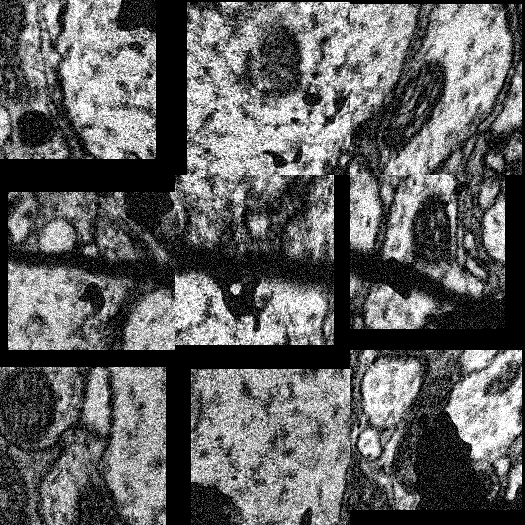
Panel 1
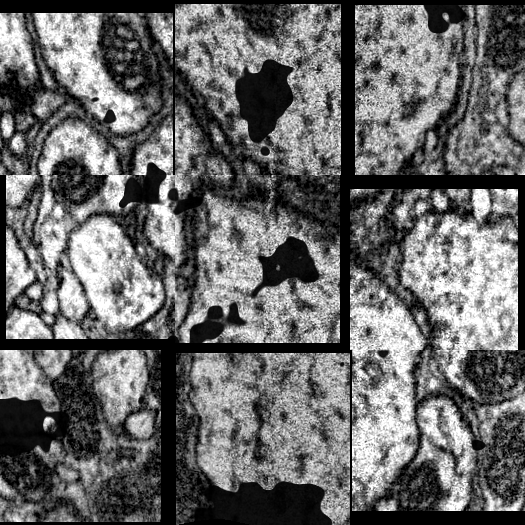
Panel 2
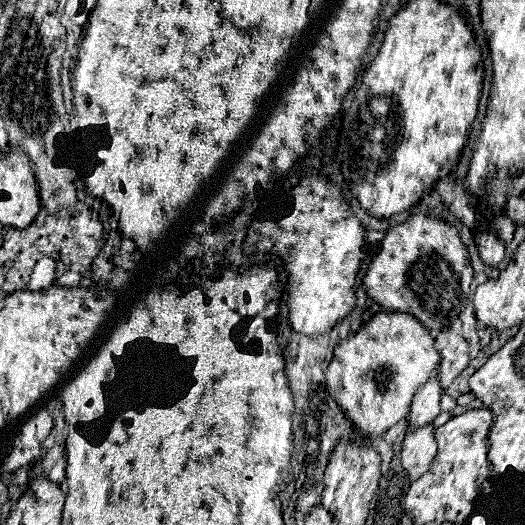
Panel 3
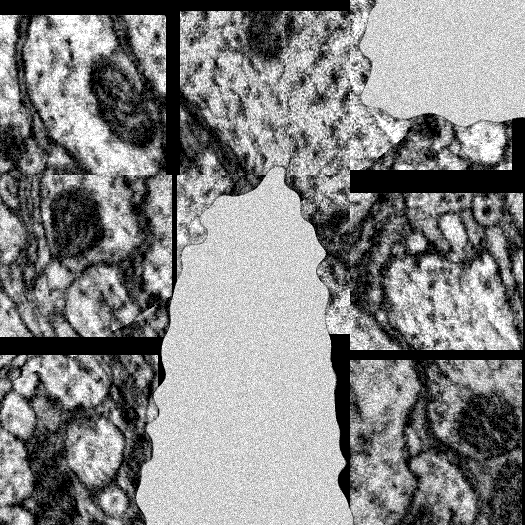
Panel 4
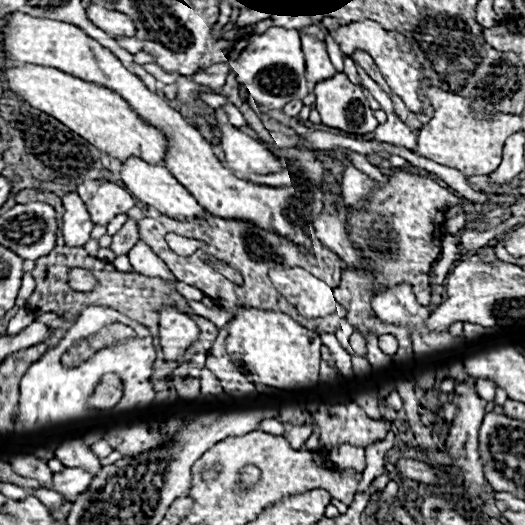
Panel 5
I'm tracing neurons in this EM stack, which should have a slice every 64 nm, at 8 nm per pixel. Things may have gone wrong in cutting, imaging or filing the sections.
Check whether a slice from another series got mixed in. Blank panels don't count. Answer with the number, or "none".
5

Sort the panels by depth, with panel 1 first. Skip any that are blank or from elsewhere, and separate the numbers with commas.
1, 4, 2, 3

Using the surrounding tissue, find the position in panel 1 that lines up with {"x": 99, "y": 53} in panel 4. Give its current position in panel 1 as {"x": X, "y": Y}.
{"x": 433, "y": 70}

